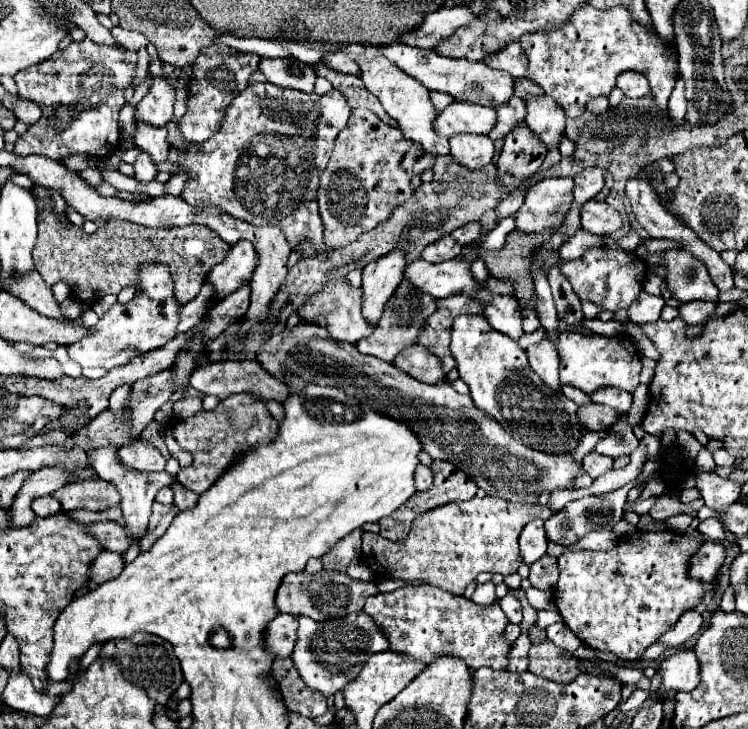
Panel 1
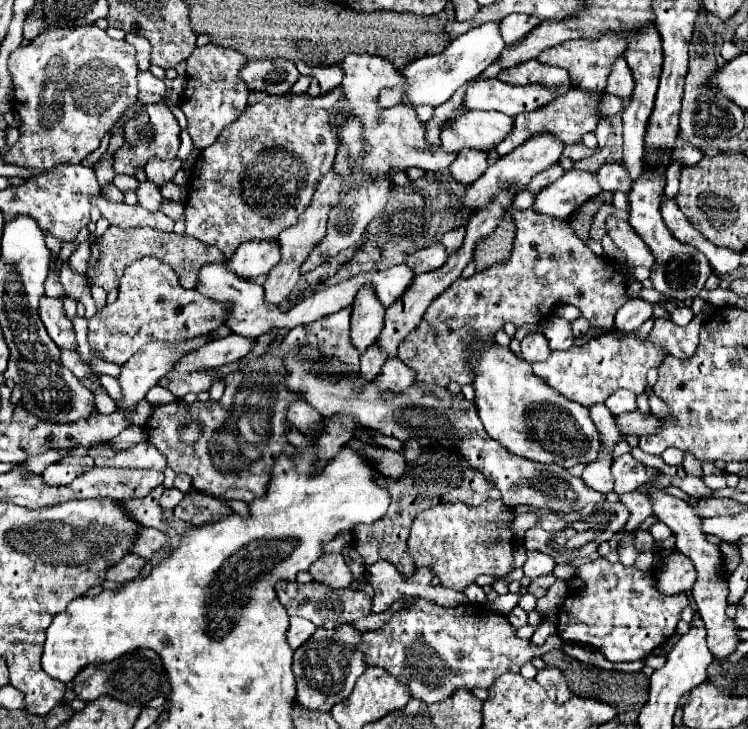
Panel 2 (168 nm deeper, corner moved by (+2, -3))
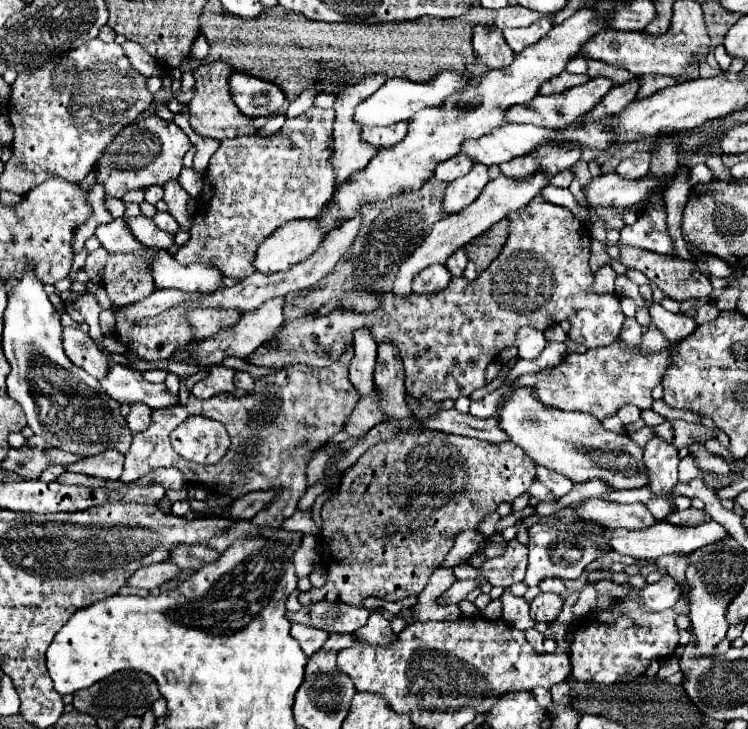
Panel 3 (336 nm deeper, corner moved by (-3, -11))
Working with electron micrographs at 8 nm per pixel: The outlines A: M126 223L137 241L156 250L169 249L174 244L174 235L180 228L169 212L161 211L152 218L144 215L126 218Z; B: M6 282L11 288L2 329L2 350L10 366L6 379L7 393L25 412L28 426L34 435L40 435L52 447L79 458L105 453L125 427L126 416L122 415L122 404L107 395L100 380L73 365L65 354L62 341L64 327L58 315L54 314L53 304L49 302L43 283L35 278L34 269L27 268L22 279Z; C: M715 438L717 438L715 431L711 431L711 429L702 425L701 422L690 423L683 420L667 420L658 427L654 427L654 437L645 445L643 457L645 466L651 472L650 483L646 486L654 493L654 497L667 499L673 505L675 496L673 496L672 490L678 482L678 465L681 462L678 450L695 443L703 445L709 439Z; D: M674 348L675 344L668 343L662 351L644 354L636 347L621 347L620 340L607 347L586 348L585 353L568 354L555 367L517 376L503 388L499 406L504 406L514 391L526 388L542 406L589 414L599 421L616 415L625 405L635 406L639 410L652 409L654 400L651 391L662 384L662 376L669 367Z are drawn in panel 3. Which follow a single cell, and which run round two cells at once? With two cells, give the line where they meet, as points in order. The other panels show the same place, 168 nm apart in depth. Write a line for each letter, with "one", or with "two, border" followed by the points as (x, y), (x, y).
A: two, border (152, 218), (158, 227), (173, 236)
B: one
C: two, border (654, 436), (658, 435), (678, 449)
D: one

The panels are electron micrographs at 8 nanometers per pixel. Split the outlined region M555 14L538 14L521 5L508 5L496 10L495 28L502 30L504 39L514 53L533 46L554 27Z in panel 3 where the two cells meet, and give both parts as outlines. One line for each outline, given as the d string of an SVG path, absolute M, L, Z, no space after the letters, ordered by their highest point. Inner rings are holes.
M508 5L503 9L496 10L495 28L504 30L507 28L525 27L535 23L538 19L555 19L555 14L538 14L536 11L525 9L521 5Z
M538 19L531 25L519 28L507 28L502 30L504 39L514 53L518 54L524 51L525 48L533 46L554 27L552 20Z

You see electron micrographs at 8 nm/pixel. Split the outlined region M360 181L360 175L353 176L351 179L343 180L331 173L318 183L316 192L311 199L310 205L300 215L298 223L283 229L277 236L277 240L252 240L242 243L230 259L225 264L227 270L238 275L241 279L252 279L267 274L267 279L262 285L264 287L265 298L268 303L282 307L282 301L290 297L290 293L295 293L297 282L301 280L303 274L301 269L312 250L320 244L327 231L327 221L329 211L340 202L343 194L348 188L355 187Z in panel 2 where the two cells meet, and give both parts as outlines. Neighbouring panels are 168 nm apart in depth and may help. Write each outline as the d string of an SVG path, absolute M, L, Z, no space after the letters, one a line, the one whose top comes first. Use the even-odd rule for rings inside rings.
M331 173L326 174L325 177L318 183L316 192L311 199L310 205L300 215L298 223L283 229L277 236L277 242L280 248L281 260L278 265L274 266L267 273L267 279L262 285L264 287L265 298L268 303L282 307L282 301L290 297L290 293L295 293L297 282L301 280L303 274L301 269L308 256L312 254L312 250L320 244L327 231L327 221L329 218L329 211L340 202L343 194L347 192L348 188L355 187L360 181L360 175L353 176L351 179L343 180L337 178L336 175Z
M252 240L242 243L225 264L241 279L252 279L270 272L281 260L277 240Z

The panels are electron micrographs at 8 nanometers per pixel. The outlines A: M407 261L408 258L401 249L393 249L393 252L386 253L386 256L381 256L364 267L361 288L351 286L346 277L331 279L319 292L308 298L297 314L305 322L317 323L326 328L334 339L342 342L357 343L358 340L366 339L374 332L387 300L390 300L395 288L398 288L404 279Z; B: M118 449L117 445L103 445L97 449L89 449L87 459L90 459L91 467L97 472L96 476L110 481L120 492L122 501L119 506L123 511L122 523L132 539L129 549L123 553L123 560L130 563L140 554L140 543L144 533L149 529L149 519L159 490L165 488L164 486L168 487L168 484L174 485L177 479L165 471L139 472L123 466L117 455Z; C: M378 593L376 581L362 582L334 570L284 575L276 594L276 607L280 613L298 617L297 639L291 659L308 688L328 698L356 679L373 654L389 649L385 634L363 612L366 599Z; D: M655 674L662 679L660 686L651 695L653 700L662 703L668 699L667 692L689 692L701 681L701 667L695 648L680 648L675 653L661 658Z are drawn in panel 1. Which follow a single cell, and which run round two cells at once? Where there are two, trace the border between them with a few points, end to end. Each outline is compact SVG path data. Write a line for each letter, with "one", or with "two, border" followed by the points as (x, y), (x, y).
A: two, border (361, 288), (360, 313), (374, 326)
B: one
C: two, border (362, 611), (321, 621), (306, 615), (298, 617)
D: one

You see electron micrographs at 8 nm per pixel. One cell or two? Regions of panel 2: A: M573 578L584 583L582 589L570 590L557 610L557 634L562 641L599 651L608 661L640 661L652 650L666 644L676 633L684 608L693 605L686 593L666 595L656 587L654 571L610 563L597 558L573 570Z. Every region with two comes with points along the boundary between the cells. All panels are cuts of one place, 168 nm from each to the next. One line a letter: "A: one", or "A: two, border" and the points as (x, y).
A: one

